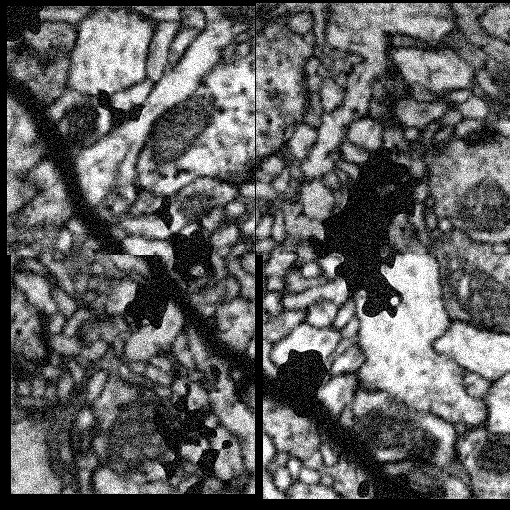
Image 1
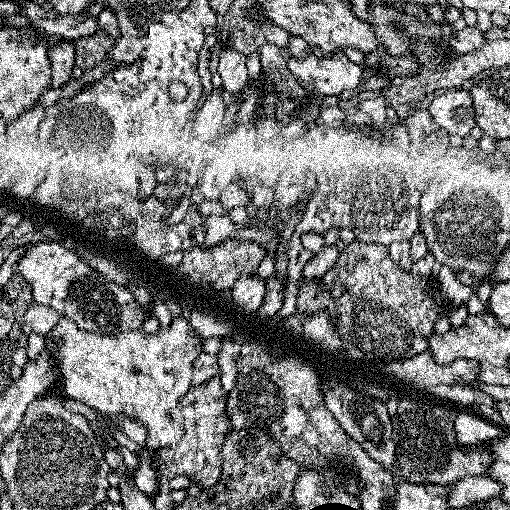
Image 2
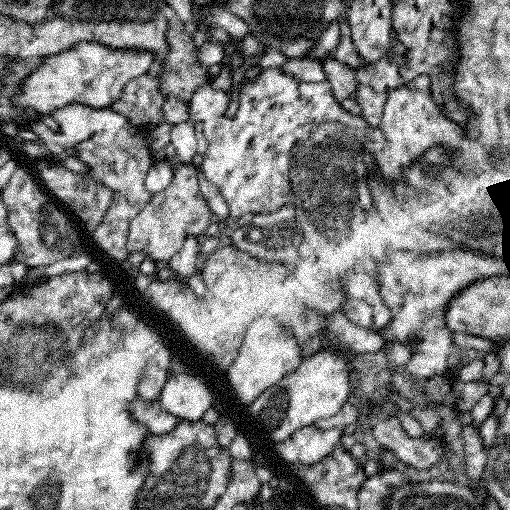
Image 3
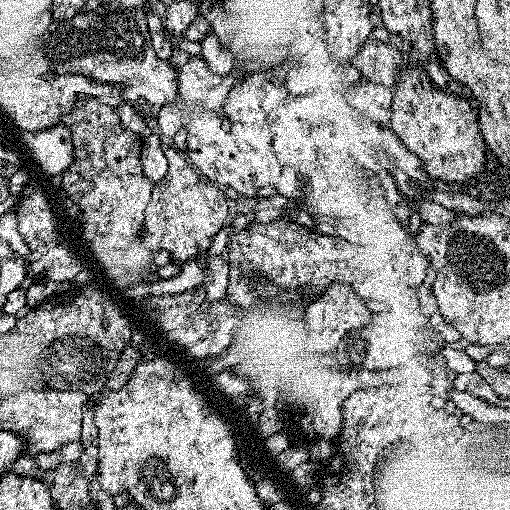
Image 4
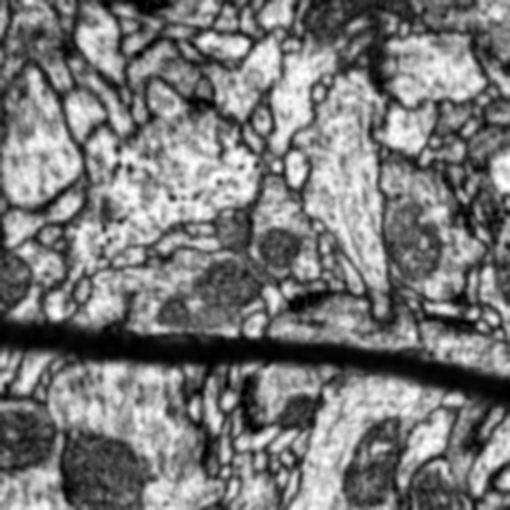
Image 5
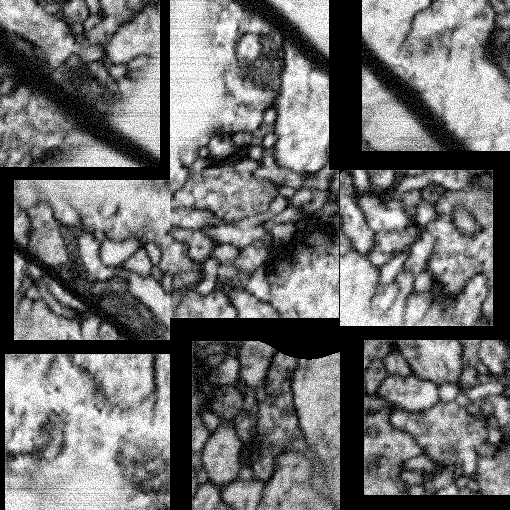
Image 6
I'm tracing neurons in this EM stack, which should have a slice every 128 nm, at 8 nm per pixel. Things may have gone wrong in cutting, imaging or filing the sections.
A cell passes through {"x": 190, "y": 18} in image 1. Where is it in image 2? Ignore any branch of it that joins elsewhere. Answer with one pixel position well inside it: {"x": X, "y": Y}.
{"x": 108, "y": 21}

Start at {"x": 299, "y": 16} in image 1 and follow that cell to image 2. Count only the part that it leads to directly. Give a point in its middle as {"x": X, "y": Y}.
{"x": 221, "y": 3}

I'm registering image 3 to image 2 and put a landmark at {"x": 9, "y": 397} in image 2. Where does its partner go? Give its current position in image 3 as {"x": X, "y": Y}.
{"x": 370, "y": 487}

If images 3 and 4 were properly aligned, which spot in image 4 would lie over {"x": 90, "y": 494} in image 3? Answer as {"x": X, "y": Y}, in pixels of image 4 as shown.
{"x": 193, "y": 459}

